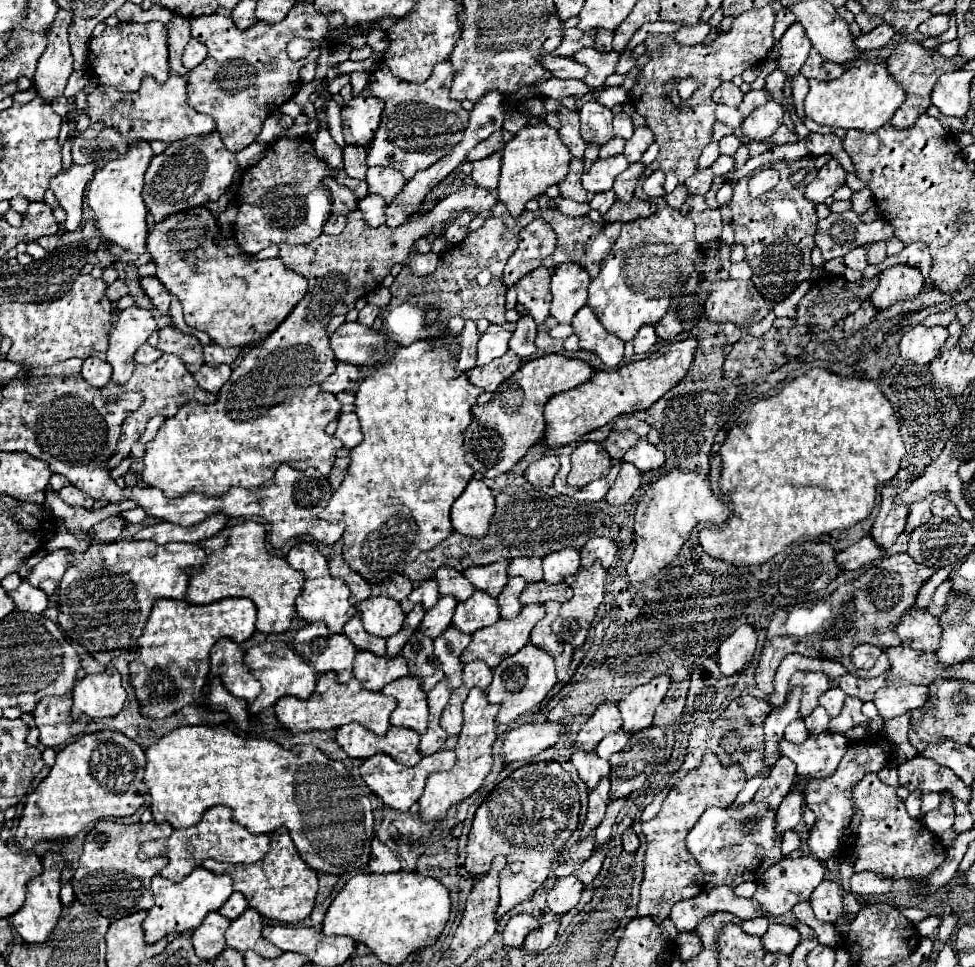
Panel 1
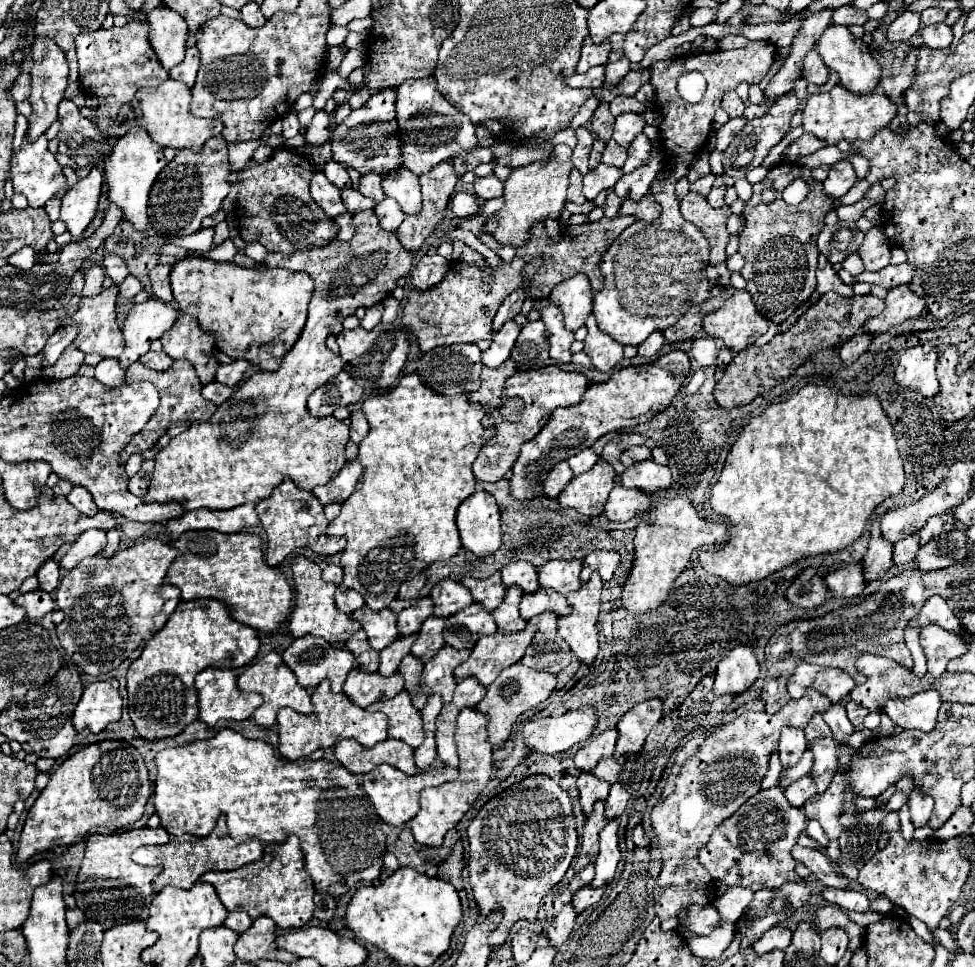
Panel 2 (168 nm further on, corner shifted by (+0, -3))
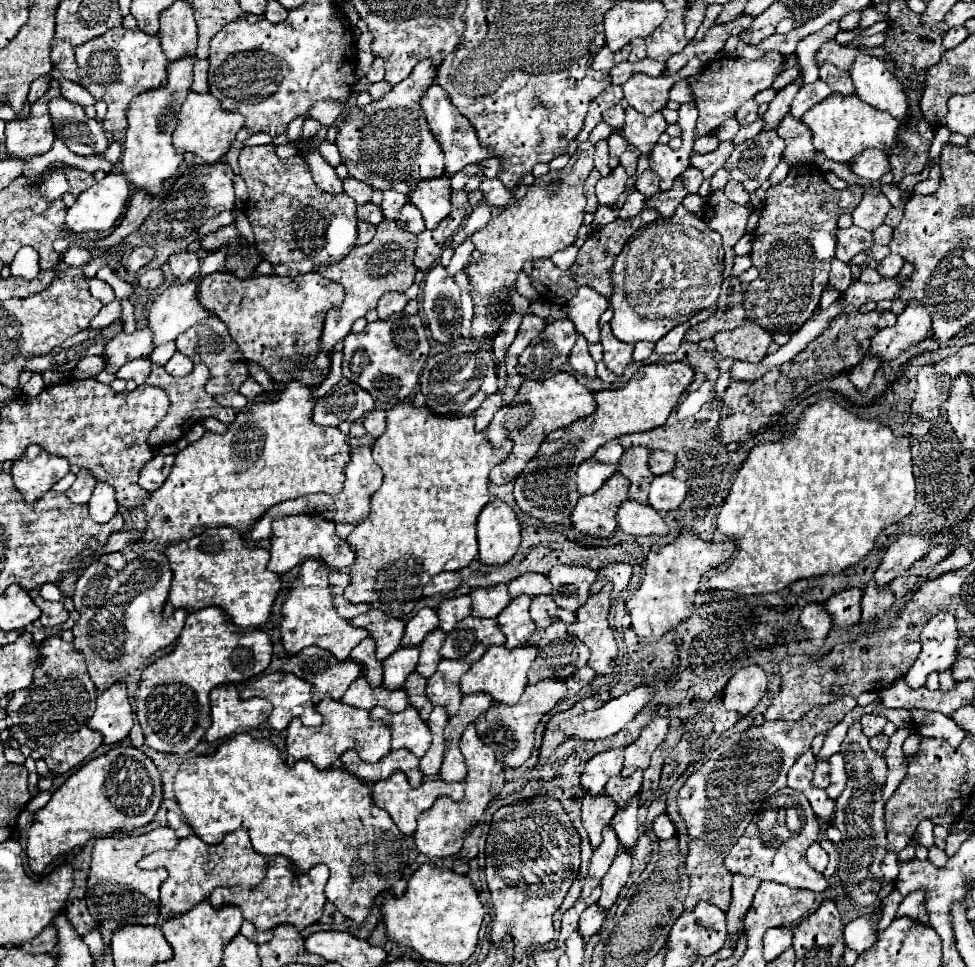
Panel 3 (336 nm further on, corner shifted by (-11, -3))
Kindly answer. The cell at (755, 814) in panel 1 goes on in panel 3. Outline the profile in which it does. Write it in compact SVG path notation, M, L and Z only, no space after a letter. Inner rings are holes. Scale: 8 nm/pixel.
M782 787L754 815L744 835L736 841L736 845L726 855L724 867L732 875L758 877L760 881L776 881L794 889L810 889L814 893L832 891L826 877L816 873L806 863L804 857L806 849L814 841L818 841L818 833L820 833L820 821L814 815L808 799L800 791Z

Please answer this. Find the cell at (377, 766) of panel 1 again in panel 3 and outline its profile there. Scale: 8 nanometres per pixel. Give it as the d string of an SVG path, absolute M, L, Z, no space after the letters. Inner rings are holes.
M396 771L394 775L390 775L388 779L382 779L382 781L376 781L374 787L372 787L372 799L378 807L386 809L392 817L392 821L398 825L398 829L404 833L404 835L412 835L416 831L416 817L422 813L422 811L428 811L432 807L432 803L436 801L436 797L440 795L448 795L452 799L462 799L464 797L464 781L454 781L454 783L448 783L448 781L442 781L442 779L428 779L424 781L420 787L412 787L408 783L408 777L402 773L402 771Z

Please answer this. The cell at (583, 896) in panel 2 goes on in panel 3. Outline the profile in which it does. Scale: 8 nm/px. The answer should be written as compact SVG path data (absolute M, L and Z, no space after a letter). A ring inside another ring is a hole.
M598 903L586 907L586 911L580 915L580 927L578 927L580 933L582 933L582 937L584 937L584 941L590 939L600 929L604 917L606 917L606 911L600 909Z

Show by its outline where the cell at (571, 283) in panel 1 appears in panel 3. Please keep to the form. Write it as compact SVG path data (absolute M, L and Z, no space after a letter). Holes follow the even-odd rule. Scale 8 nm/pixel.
M580 287L568 307L568 319L574 323L576 331L594 343L600 339L598 319L608 309L608 299L602 297L592 287Z

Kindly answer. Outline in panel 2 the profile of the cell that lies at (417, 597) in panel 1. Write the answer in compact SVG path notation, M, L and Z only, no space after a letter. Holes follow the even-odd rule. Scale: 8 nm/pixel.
M419 599L413 607L407 607L403 609L399 615L397 615L397 631L399 631L399 637L405 637L405 635L413 635L421 629L423 621L427 617L431 617L433 613L433 603L431 599Z

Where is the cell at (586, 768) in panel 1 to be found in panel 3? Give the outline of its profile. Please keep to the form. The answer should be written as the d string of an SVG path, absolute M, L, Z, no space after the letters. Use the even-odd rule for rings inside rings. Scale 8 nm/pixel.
M604 793L586 795L582 799L582 821L594 849L602 843L602 829L606 823L612 821L616 811L618 811L618 805Z

